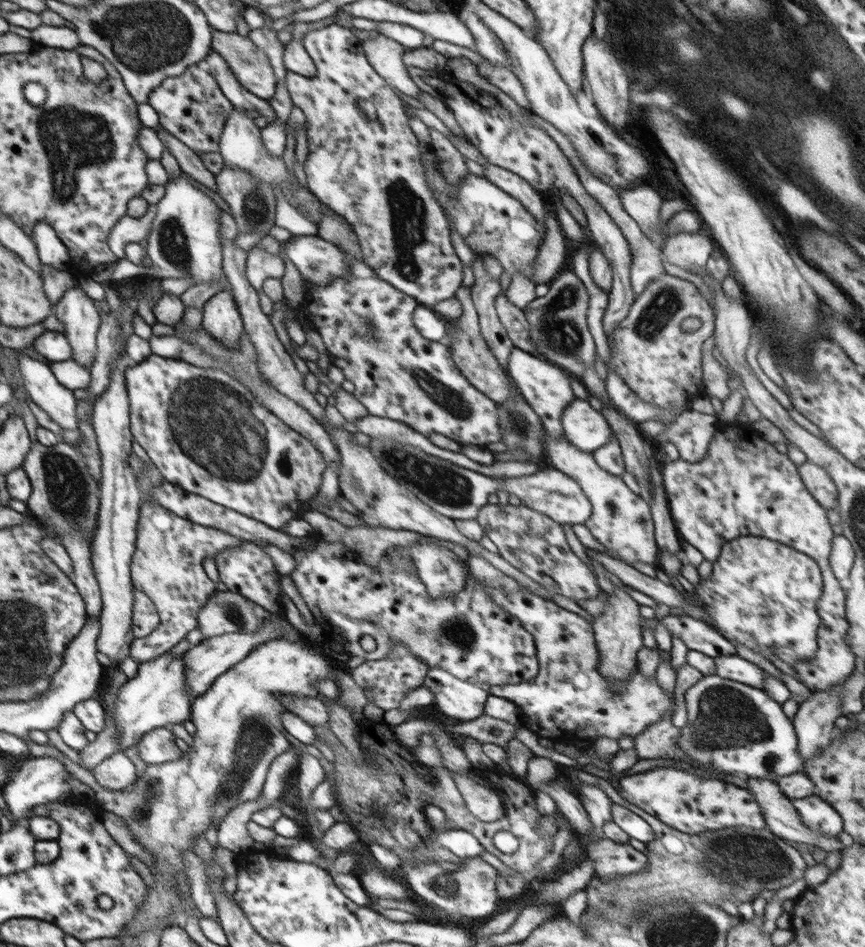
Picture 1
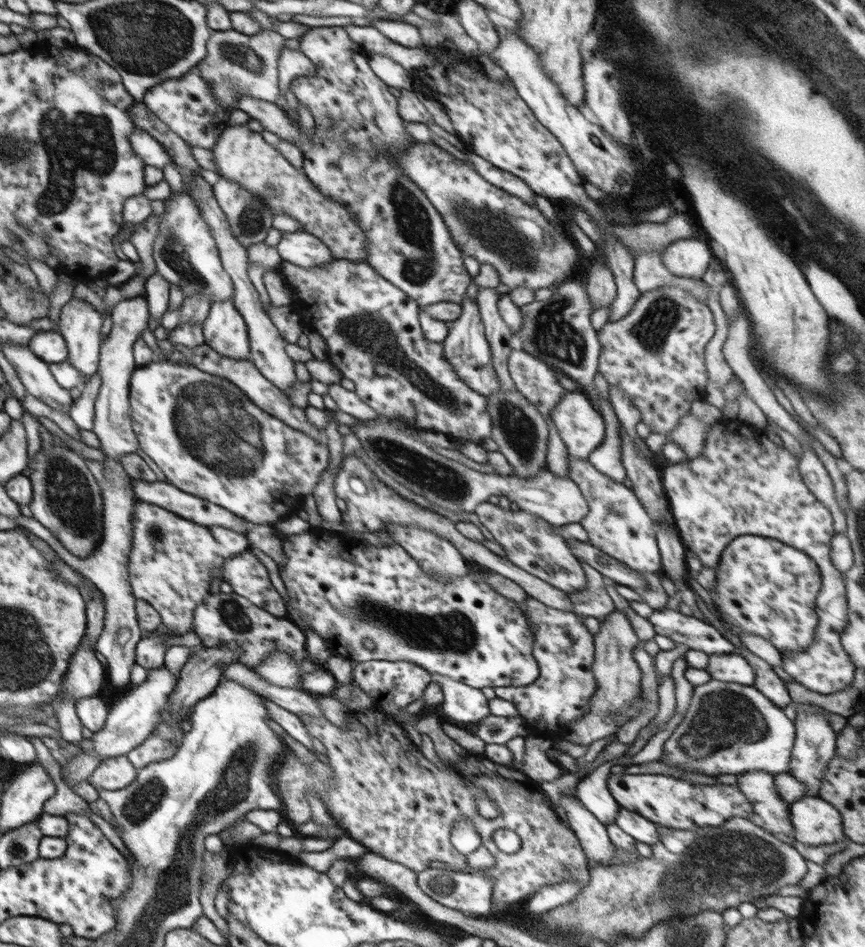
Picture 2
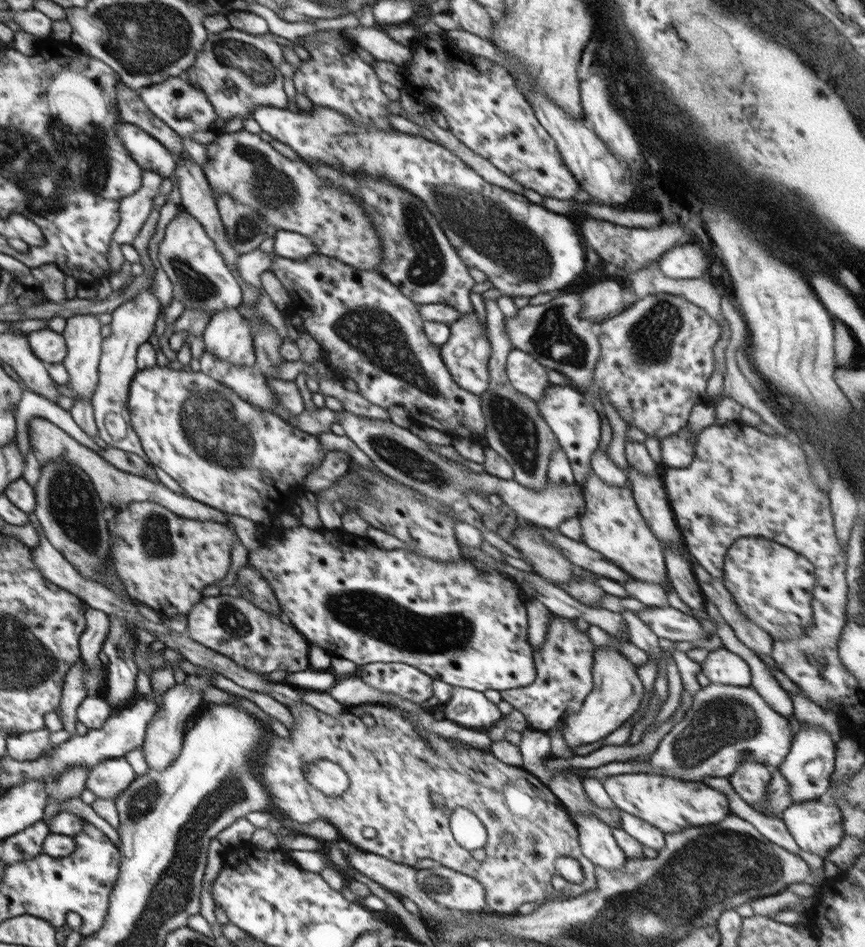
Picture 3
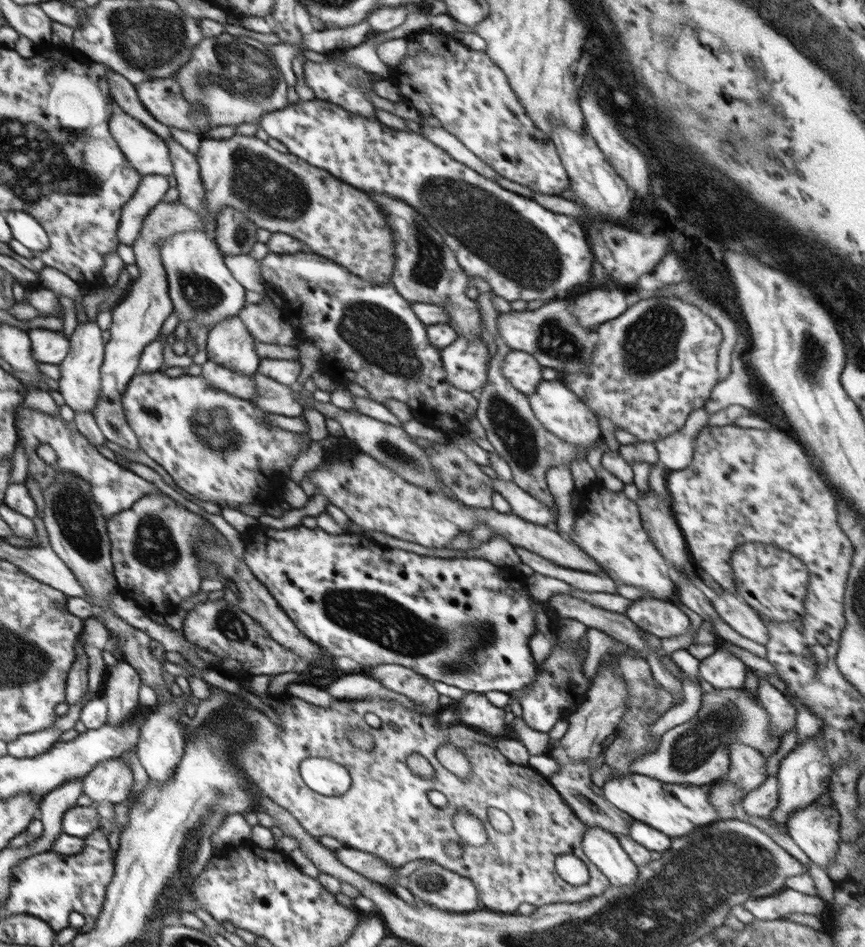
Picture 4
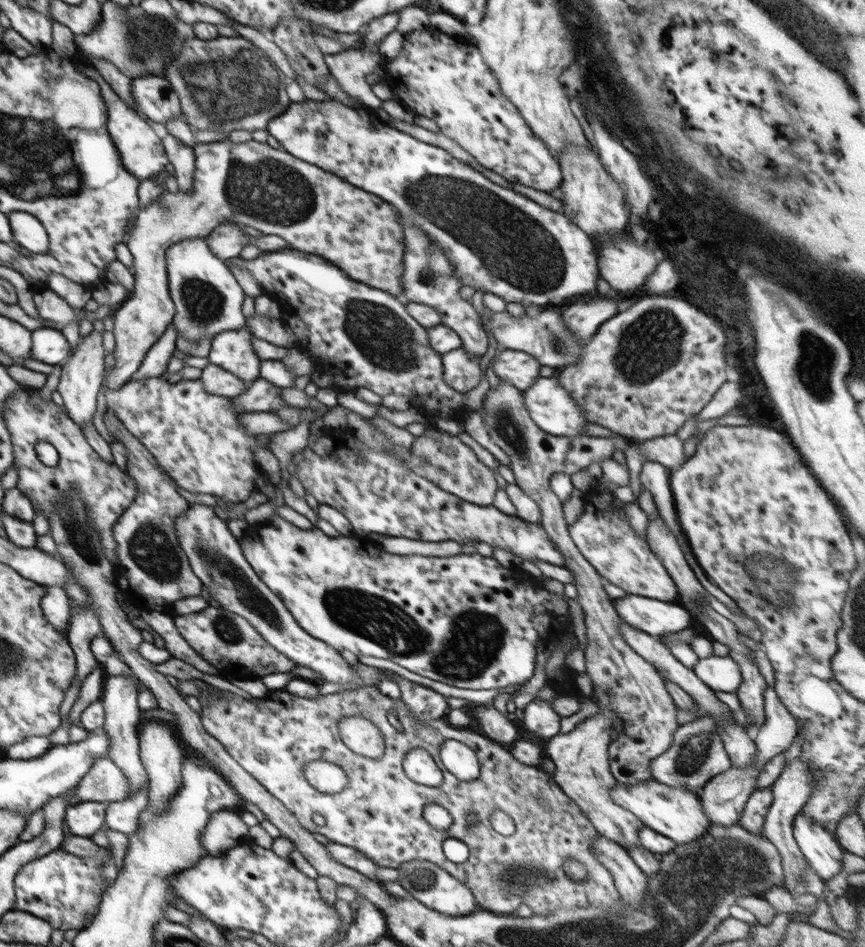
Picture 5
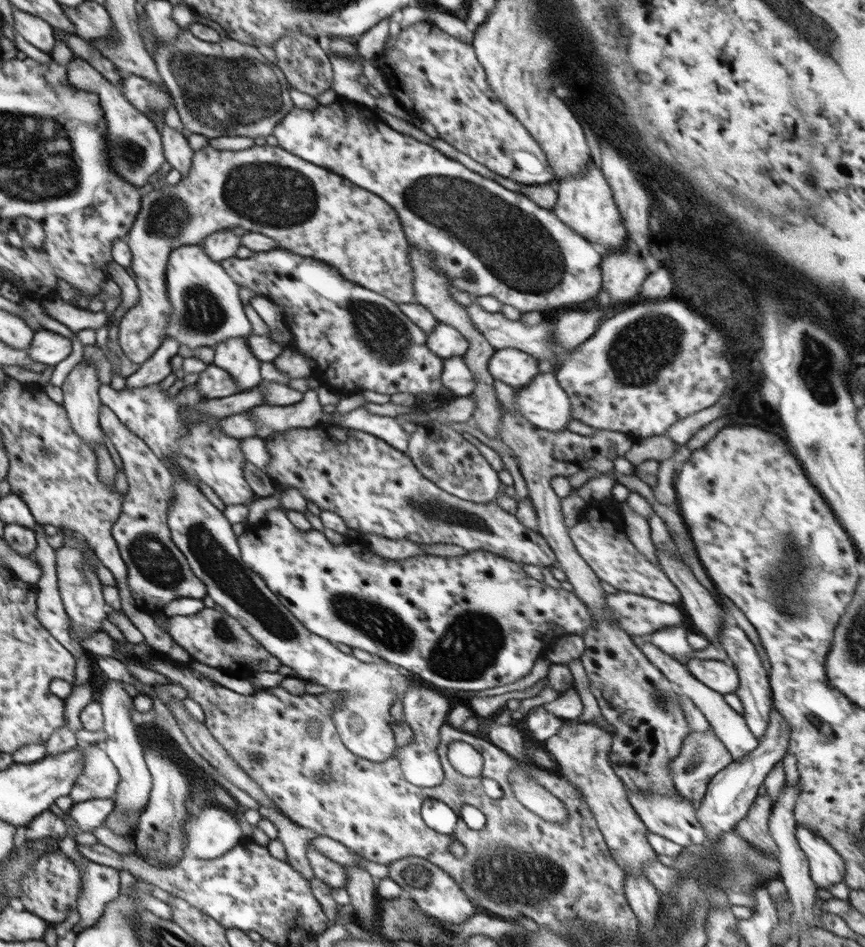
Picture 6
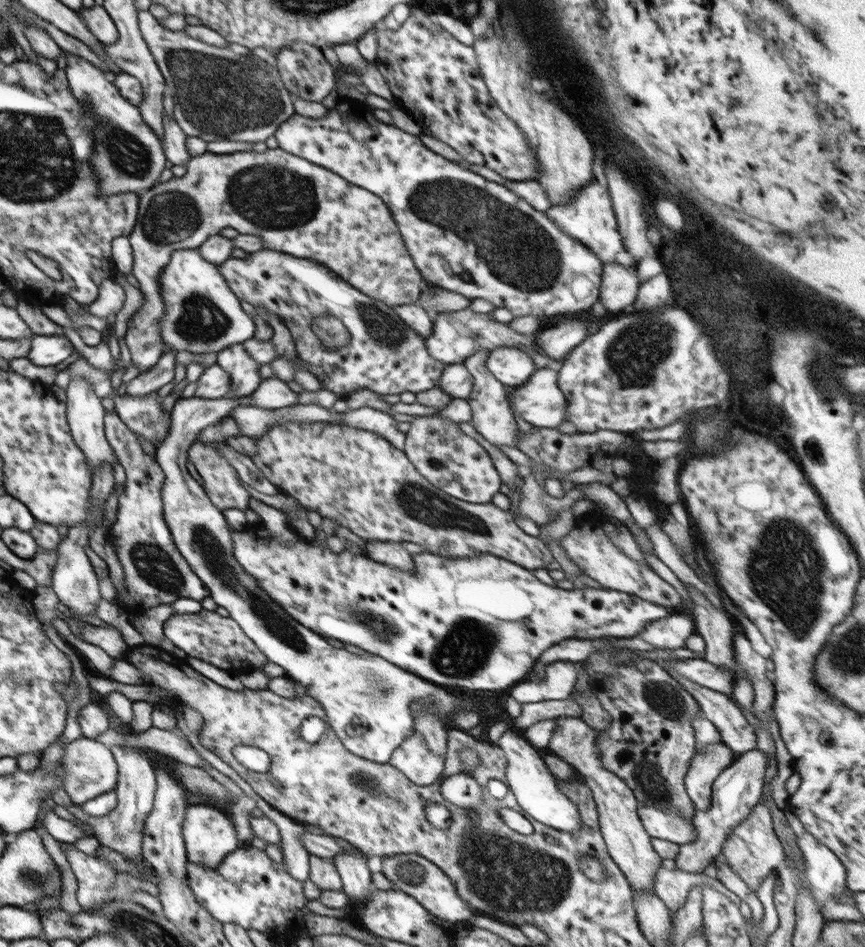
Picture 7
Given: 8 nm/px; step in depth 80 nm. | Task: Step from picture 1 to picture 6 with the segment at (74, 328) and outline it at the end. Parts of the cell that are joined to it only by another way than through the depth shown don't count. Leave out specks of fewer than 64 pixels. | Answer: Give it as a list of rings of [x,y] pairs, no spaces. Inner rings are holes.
[[[84,359],[72,369],[66,377],[64,383],[60,386],[64,394],[62,406],[66,409],[67,417],[70,419],[71,428],[74,432],[94,450],[95,444],[103,444],[102,429],[99,423],[99,416],[103,402],[99,398],[98,375],[96,365],[92,361]]]

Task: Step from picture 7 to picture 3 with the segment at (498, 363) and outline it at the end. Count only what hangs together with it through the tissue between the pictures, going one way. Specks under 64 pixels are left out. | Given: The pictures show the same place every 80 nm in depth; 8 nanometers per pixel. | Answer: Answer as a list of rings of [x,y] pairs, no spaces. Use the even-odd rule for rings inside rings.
[[[513,348],[508,353],[505,371],[512,386],[519,393],[531,398],[534,402],[538,402],[543,397],[544,391],[549,389],[549,386],[552,385],[552,383],[548,381],[548,369],[542,366],[537,360],[534,360],[533,355],[523,350]]]

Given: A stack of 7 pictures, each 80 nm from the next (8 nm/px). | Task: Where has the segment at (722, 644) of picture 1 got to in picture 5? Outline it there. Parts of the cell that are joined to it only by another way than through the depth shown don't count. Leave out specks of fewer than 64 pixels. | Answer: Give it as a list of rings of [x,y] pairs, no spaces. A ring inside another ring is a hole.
[[[630,593],[612,601],[623,622],[657,638],[670,632],[680,632],[693,623],[684,605]]]

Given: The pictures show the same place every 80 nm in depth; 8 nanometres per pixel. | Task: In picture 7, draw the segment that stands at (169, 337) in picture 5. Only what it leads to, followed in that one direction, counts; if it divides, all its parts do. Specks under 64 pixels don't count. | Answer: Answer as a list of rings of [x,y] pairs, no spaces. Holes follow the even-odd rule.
[[[171,348],[168,353],[161,354],[159,363],[147,370],[140,372],[127,384],[126,392],[130,396],[146,396],[151,392],[158,392],[162,386],[174,380],[174,368],[176,364],[175,354],[178,350]]]

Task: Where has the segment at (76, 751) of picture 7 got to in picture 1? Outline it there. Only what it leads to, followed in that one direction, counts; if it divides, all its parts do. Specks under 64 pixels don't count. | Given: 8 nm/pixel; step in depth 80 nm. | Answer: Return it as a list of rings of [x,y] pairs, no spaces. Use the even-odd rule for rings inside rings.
[[[124,752],[112,753],[92,770],[97,783],[110,790],[123,790],[137,779],[136,765]]]

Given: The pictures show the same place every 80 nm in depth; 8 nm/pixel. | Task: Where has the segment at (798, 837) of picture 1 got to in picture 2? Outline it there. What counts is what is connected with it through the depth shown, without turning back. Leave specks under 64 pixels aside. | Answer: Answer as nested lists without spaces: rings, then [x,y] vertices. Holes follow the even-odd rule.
[[[751,770],[737,775],[737,787],[748,798],[754,813],[764,820],[762,828],[774,835],[795,838],[790,820],[790,805],[777,794],[773,775],[763,770]]]

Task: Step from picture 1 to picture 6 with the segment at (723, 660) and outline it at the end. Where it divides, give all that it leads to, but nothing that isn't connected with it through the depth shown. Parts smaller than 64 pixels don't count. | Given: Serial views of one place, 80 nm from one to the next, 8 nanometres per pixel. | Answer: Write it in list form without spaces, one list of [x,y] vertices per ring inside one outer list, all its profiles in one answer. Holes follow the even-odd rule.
[[[692,659],[685,666],[694,678],[719,694],[735,693],[739,688],[738,672],[729,661]]]

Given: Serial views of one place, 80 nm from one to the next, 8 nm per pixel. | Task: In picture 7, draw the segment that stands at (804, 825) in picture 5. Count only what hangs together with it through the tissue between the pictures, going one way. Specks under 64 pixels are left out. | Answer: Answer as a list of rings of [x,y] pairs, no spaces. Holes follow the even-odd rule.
[[[805,832],[797,837],[797,846],[805,861],[805,877],[819,912],[842,902],[847,889],[847,870],[827,846]]]

